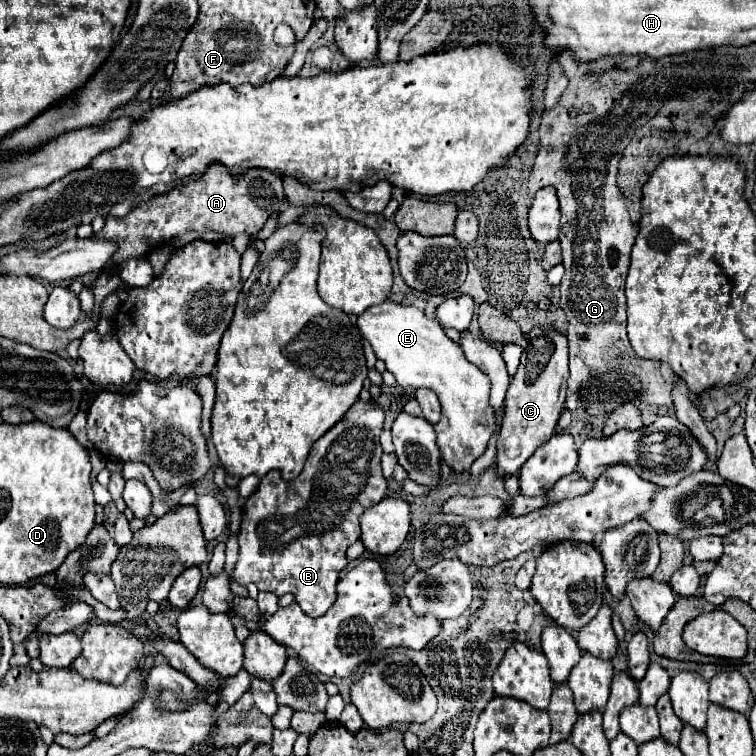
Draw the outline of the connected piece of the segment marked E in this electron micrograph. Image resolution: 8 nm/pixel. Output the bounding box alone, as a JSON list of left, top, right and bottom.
[357,300,497,474]

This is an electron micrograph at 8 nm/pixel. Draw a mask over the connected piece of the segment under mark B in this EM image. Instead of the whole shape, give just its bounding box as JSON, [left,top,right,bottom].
[235,400,387,616]

